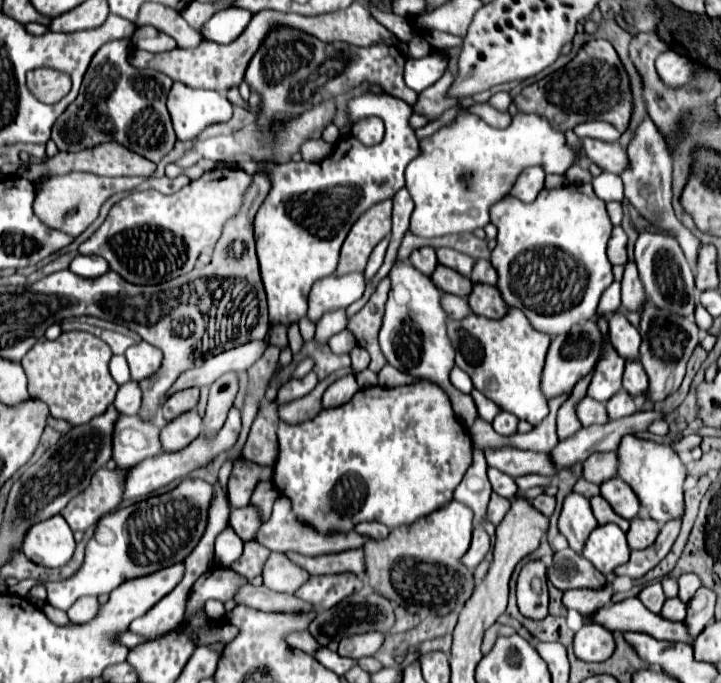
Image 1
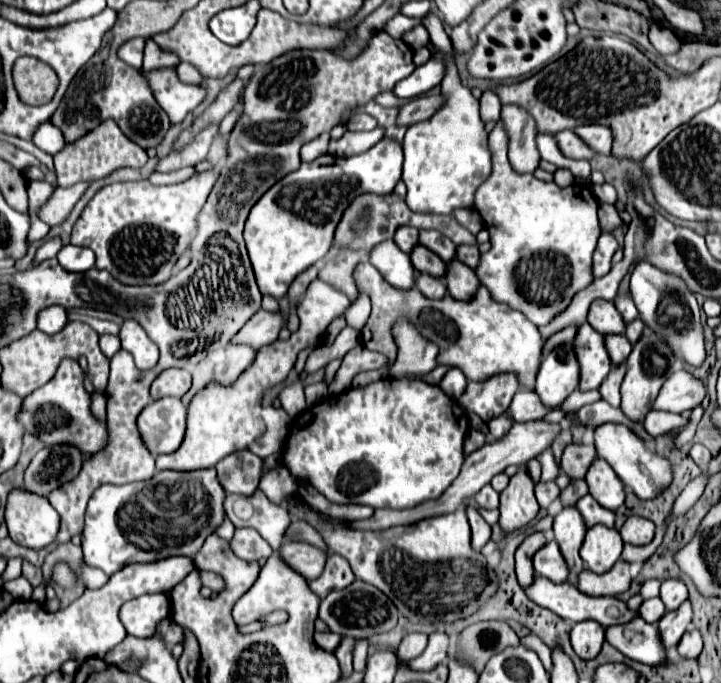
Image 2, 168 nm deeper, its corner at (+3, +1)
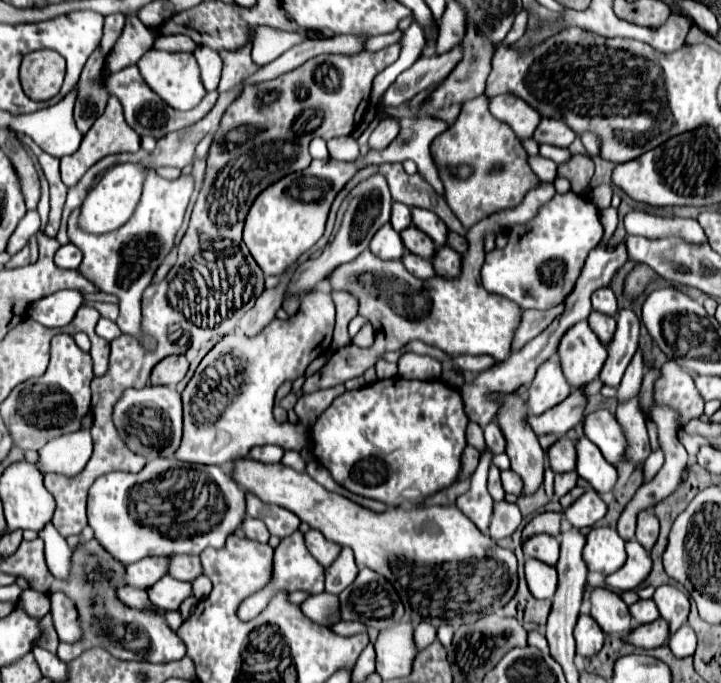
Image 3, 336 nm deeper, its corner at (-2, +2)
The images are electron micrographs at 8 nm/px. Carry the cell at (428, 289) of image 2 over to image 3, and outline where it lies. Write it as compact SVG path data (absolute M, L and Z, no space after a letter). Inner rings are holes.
M405 253L405 259L403 259L403 265L409 269L411 275L419 277L419 279L433 279L435 277L435 269L433 269L433 263L429 259L421 259L417 255L411 255L411 253Z

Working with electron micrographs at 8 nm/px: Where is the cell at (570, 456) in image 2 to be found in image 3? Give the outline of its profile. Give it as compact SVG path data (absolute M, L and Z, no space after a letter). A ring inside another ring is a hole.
M561 437L551 449L549 449L549 465L555 473L569 473L577 469L577 451L575 441Z

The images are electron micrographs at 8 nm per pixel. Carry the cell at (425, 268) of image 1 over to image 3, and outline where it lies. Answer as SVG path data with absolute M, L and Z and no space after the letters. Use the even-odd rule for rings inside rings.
M393 203L393 219L391 219L391 225L397 233L409 229L413 223L411 223L411 209L405 207L403 203Z

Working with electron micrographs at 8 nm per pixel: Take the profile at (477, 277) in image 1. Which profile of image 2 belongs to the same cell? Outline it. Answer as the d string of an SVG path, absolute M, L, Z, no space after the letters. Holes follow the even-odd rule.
M464 244L464 246L456 248L456 258L458 258L460 262L464 262L466 266L470 266L470 268L476 268L476 266L478 266L478 256L480 256L478 246L468 246L468 244Z

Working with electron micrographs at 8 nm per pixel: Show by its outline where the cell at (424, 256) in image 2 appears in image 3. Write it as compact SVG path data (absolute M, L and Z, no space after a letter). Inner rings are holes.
M411 227L409 231L403 231L401 239L403 239L407 251L411 251L413 255L419 255L423 259L433 259L437 247L429 237L423 235L423 231L417 231L417 227Z

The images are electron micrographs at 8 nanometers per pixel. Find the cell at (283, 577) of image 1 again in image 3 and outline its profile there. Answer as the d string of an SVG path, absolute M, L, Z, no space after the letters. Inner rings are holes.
M311 529L307 535L305 535L305 545L309 549L309 553L319 561L319 565L323 567L329 567L335 557L339 555L341 547L337 547L335 543L329 543L321 533L317 533L315 529Z

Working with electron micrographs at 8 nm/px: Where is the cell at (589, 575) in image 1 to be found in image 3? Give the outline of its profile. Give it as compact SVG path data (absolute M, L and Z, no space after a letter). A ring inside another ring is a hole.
M535 535L533 539L523 543L523 551L527 553L527 557L555 567L559 559L559 541L551 535Z

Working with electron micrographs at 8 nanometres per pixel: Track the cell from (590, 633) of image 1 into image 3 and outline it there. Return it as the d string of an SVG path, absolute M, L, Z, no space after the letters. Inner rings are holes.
M579 615L577 627L575 627L575 641L577 641L577 653L583 657L593 657L603 647L603 631L597 627L597 621L591 615Z

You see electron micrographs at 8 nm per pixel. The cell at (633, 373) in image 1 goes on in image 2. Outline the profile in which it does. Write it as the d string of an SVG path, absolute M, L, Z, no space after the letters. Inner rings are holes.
M604 336L604 344L608 344L608 354L612 356L612 364L626 362L628 354L632 352L632 346L626 340L626 336Z

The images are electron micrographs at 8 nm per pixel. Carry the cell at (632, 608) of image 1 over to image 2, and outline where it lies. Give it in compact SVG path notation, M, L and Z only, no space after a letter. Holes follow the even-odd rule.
M536 576L528 588L524 588L526 596L536 602L542 608L548 608L556 612L560 618L568 618L572 622L582 622L582 620L596 620L602 626L612 626L612 624L624 624L638 616L638 612L628 610L626 602L618 598L606 598L606 596L582 596L582 592L572 586L572 584L552 584L552 580L544 580L544 576Z

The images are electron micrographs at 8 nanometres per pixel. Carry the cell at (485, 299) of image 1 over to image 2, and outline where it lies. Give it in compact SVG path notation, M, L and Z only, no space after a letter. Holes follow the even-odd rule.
M452 260L452 264L448 264L444 278L446 278L448 294L454 296L456 300L470 300L476 288L480 286L476 272L460 260Z

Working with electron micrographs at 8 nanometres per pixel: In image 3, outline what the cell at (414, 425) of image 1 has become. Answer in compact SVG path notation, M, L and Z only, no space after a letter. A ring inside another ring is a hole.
M391 377L337 397L311 429L313 455L347 491L401 507L457 481L467 423L463 399L451 385Z

